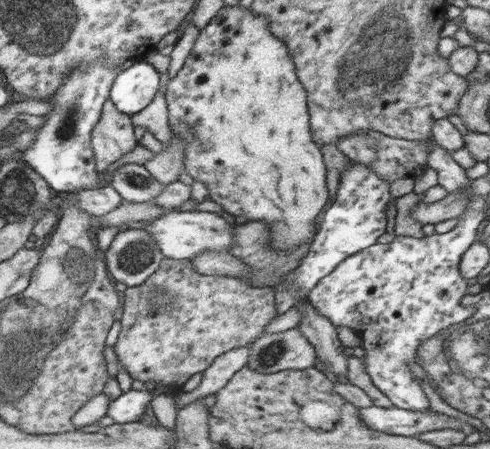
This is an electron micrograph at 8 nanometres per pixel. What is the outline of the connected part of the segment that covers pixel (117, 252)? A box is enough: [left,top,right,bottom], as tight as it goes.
[104,229,166,294]

